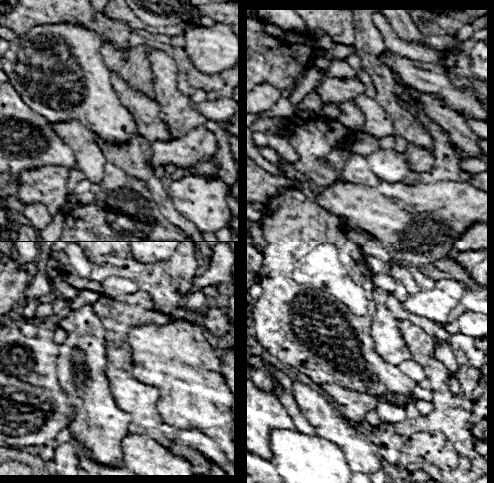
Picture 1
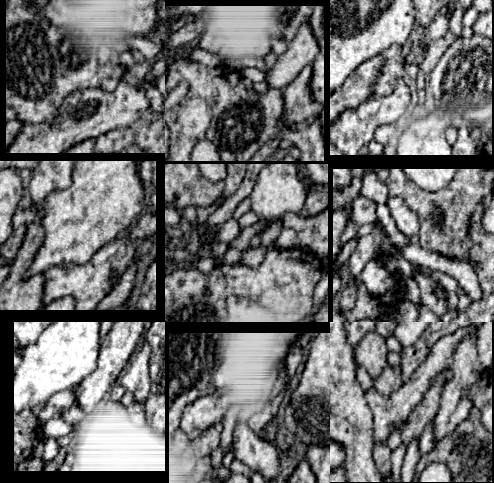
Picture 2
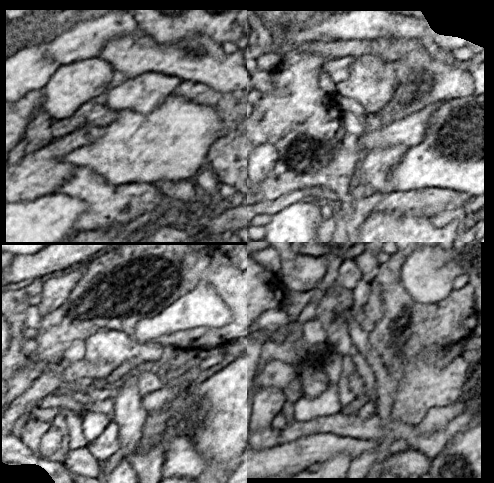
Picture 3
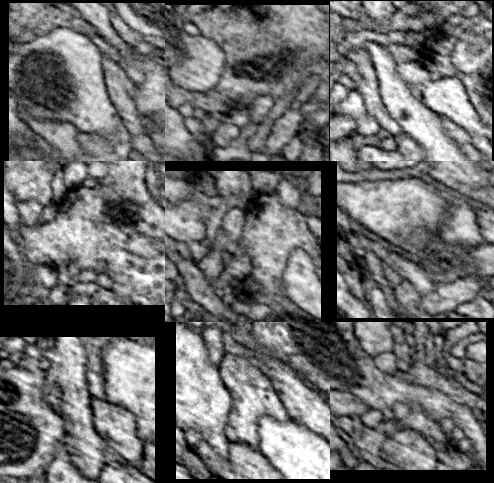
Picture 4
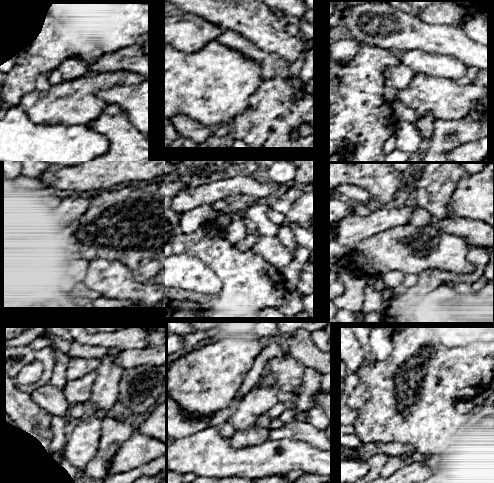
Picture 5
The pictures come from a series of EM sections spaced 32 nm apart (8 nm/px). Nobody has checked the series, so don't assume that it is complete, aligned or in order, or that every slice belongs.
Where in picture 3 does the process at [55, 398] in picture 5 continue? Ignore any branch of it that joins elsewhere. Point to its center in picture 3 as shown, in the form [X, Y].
[79, 461]

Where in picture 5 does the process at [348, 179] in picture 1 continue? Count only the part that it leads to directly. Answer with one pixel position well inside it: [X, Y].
[285, 373]

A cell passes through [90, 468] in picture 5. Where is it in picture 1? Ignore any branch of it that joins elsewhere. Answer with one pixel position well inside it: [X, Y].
[479, 265]

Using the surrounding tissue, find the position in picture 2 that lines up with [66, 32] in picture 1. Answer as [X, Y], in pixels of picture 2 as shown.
[401, 4]

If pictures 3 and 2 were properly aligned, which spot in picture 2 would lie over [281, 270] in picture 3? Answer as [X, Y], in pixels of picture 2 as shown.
[304, 243]

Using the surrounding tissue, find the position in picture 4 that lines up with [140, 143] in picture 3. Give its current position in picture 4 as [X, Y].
[186, 393]

